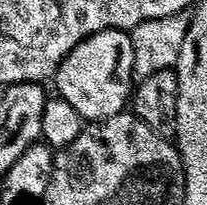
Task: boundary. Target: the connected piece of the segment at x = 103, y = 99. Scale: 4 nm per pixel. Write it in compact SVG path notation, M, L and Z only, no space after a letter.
M105 29L79 43L66 55L55 74L56 92L79 111L86 123L106 121L126 112L130 104L135 88L134 63L135 51L130 34L119 29Z

